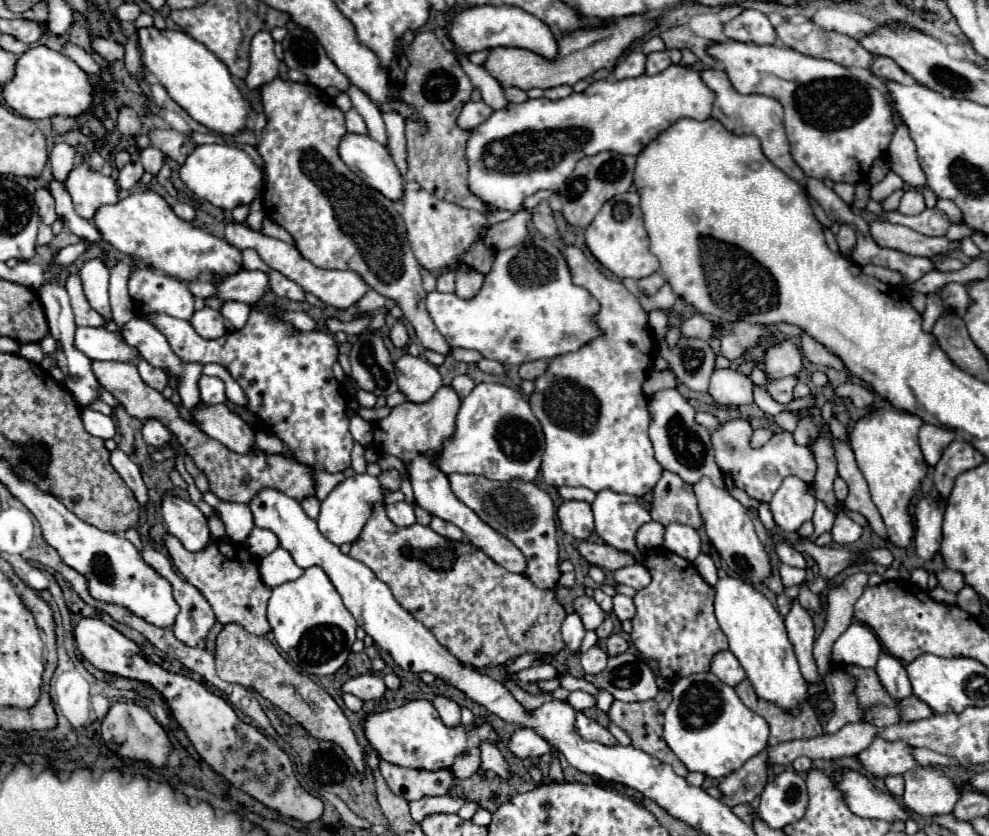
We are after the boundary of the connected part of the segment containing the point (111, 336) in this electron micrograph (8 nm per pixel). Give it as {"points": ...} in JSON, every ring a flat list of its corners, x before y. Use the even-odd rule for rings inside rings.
{"points":[[78,327,74,345,92,361,136,361,138,353,106,327]]}

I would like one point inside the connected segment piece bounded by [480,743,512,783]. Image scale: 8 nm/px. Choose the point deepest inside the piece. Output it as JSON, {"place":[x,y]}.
{"place":[492,760]}

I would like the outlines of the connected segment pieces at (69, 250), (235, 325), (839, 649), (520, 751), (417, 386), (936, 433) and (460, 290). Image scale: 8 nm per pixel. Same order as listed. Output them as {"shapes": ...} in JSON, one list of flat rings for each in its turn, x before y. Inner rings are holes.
{"shapes":[[[82,241,82,243,76,243,76,245,68,245,68,247,64,247,64,249,60,249,56,255,54,255,54,259,52,259,52,265,70,265,70,263,74,263,82,253,84,253,84,249,88,247,90,243,88,241]],[[224,301,222,307,220,307,220,313,224,317,224,323,226,323,228,331,242,329,244,323,246,323,246,319,248,319,250,305,240,303,240,301]],[[852,623,834,643,832,659,836,663,858,665,858,667,876,667,876,661,882,653,878,637,872,633,870,627,862,623]],[[518,729,510,739,510,751,520,759,536,759,542,755,552,753,552,745,536,735,532,729]],[[408,353,396,361,396,377,398,389,412,403,430,401,442,387,442,377,438,369,424,357,412,357]],[[924,423,920,427,920,449,924,453,924,459,928,465,936,465,942,451,956,439,954,431]],[[460,265,460,271,456,273,456,295,462,299,470,299,478,293,482,287,482,273,468,265]]]}

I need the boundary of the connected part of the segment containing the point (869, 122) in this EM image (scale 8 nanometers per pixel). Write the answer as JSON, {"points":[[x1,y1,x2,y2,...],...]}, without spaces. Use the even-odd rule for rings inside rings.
{"points":[[734,39,712,43,708,47,708,55,724,65,724,71,728,73,732,87,738,93,744,95,758,93,780,101,780,105,784,107,784,127,792,147,792,159,796,161,796,165,800,165,800,169,808,177,816,177,816,179,828,177,832,181,858,183,868,177,870,165,876,157,886,157,888,143,896,129,892,121,892,109,882,91,878,91,868,83,862,83,846,67,836,65,832,61,802,55,788,47,742,43]]}

